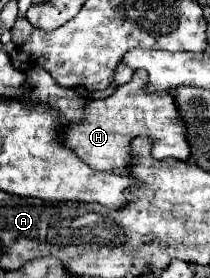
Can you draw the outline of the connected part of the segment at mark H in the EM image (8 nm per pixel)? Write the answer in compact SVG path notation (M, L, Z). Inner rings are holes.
M137 70L129 84L123 84L115 90L113 96L103 100L89 100L83 114L85 120L79 124L69 124L63 128L65 144L79 154L79 158L93 170L127 170L133 164L131 142L137 136L151 138L153 154L157 158L177 158L189 160L191 148L187 144L187 128L179 116L175 96L171 90L165 92L147 92L145 86L149 76L145 70Z

